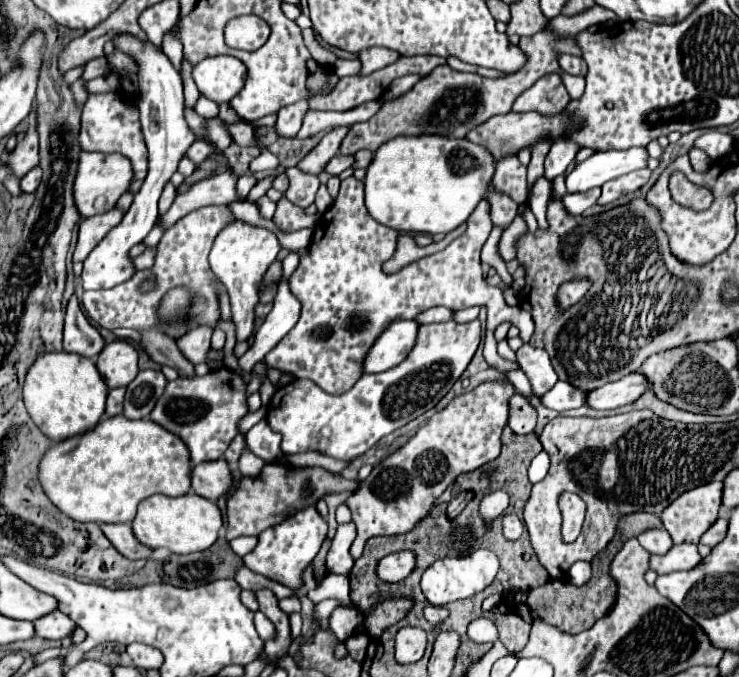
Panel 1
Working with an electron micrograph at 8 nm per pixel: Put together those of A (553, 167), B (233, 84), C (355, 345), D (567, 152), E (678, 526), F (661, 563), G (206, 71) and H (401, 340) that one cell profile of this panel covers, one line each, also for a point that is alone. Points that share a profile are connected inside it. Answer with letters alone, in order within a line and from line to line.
A D
B G
C
E
F
H

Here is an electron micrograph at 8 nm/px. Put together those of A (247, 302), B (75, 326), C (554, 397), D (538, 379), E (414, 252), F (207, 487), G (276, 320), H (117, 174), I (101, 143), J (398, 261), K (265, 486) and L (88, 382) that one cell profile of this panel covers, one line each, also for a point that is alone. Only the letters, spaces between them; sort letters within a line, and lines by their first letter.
A
B
C
D
E J
F
G
H
I
K
L

